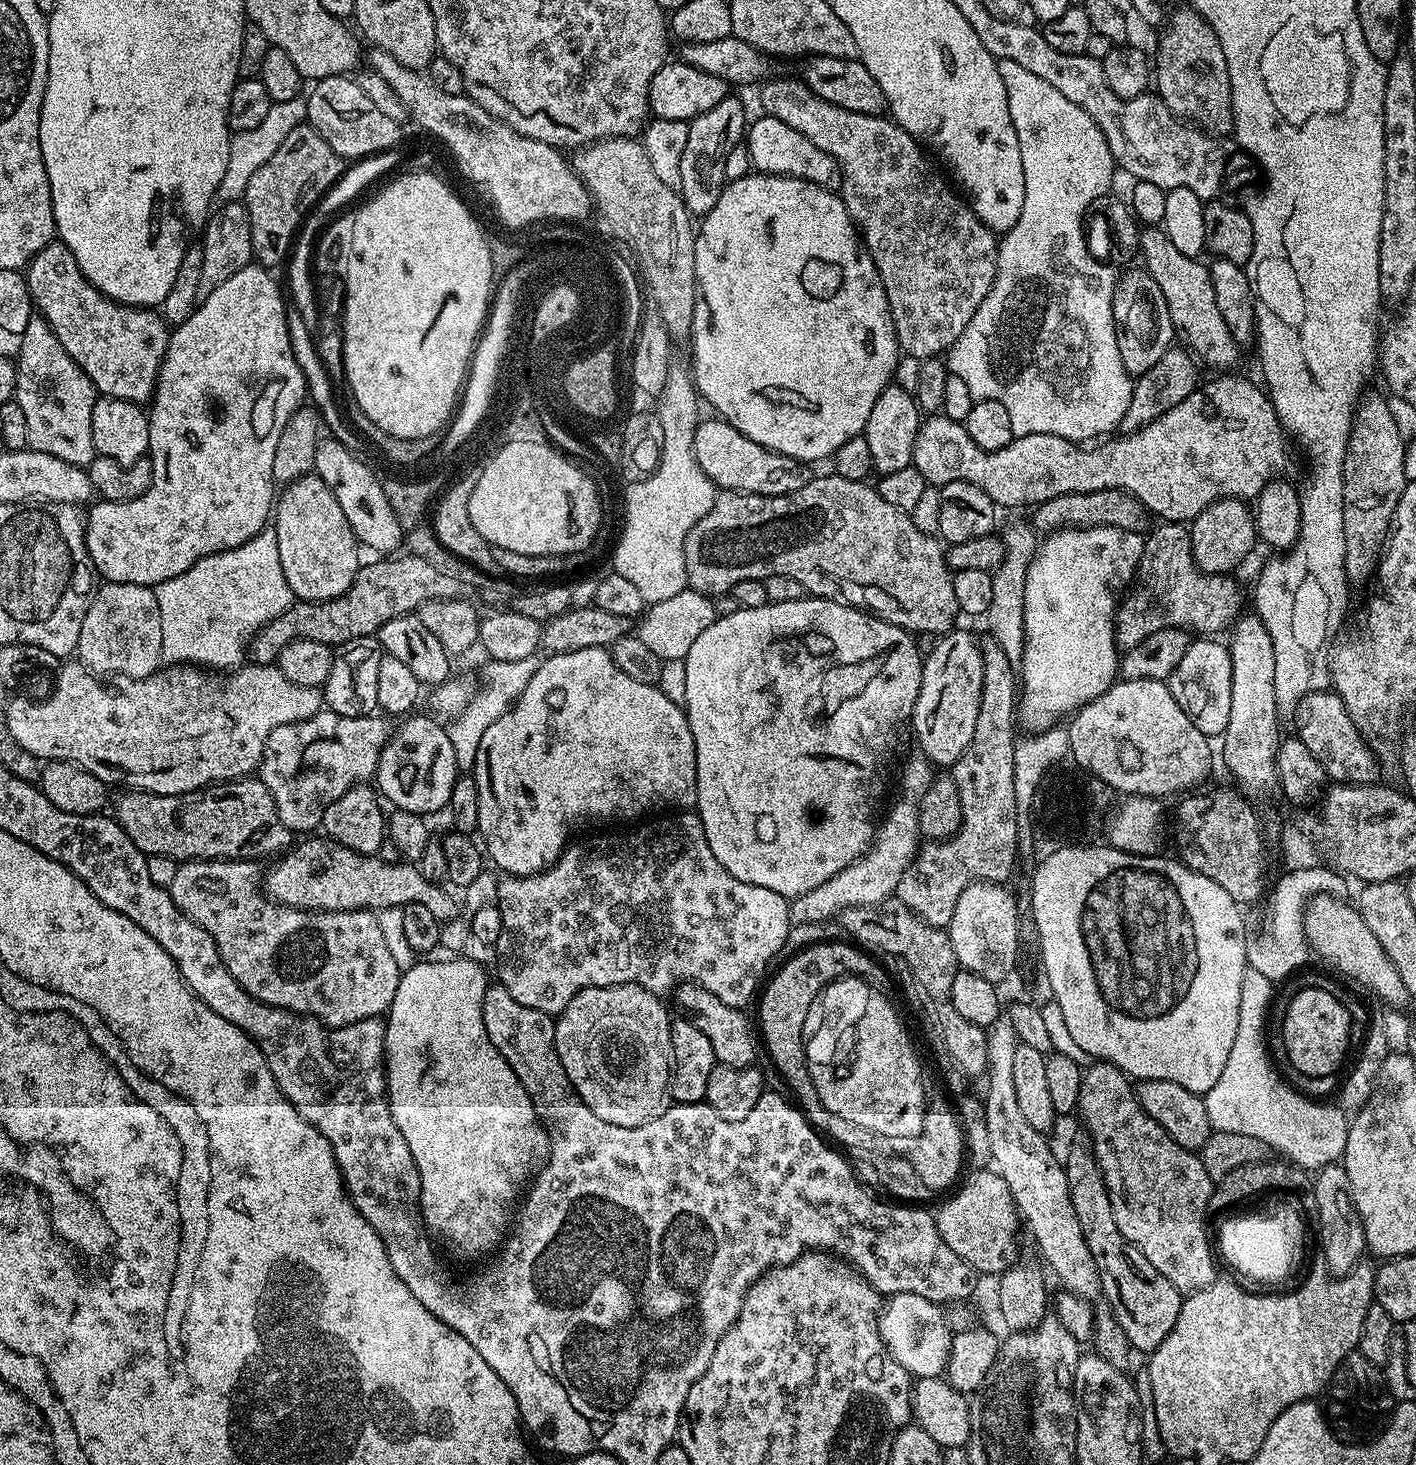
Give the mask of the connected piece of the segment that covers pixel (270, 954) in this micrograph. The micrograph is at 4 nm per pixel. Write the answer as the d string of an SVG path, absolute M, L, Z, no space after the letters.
M186 860L177 867L174 882L170 882L168 892L174 898L174 906L178 906L178 910L182 910L182 914L189 916L195 924L202 926L202 930L206 930L210 938L214 938L214 946L218 946L218 954L226 970L234 974L238 986L242 986L242 990L246 990L246 994L250 994L255 1000L261 1000L263 1004L275 1008L299 1012L301 1016L313 1016L315 1020L322 1021L330 1028L350 1026L366 1018L383 1017L394 1002L402 969L398 966L398 962L394 962L390 949L386 947L386 938L382 935L382 929L378 927L376 912L367 908L349 912L308 912L304 908L287 908L285 904L277 904L276 901L268 899L262 891L261 869L256 868L259 867L254 860Z

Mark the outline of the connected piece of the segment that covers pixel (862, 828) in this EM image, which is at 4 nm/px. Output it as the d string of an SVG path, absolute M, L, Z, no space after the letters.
M805 598L777 604L769 602L758 606L757 609L740 606L732 614L717 615L713 624L707 626L706 630L703 630L702 634L695 639L689 652L683 658L686 666L686 702L682 705L684 714L688 717L690 734L694 734L694 750L696 751L696 803L694 808L702 822L702 830L706 830L706 842L710 842L710 850L714 850L714 856L718 858L718 862L722 862L722 866L726 866L726 870L734 874L734 878L742 882L750 882L750 886L766 886L766 890L774 890L774 894L782 894L785 898L795 898L802 894L810 894L810 890L822 886L824 882L834 878L834 874L846 870L846 866L853 864L859 856L864 855L872 847L872 838L878 827L877 821L875 819L872 821L872 815L875 814L876 803L879 802L880 795L884 792L884 783L888 780L888 767L891 766L892 759L896 756L896 747L900 744L900 731L903 728L905 731L906 725L912 719L912 711L918 702L918 690L922 686L924 661L922 652L916 649L916 644L912 640L915 640L913 633L905 632L904 629L885 620L879 620L867 610L853 608L839 599L822 600L819 598Z

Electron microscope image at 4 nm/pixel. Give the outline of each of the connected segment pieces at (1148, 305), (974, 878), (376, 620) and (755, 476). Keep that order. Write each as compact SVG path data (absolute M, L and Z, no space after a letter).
M1146 270L1140 272L1128 272L1119 277L1114 290L1114 322L1116 323L1116 337L1118 338L1118 350L1122 354L1122 362L1131 376L1137 378L1146 374L1160 358L1166 354L1174 344L1174 333L1170 322L1170 310L1166 310L1166 298L1162 298L1162 290L1158 290L1158 282L1150 278Z
M991 638L981 639L980 653L982 654L984 669L982 670L982 702L978 702L978 723L974 725L974 738L970 738L970 746L966 746L962 758L958 758L958 762L953 764L950 769L950 774L958 786L958 798L962 798L962 826L948 840L921 843L919 852L912 859L912 865L906 870L906 874L902 874L894 893L895 899L899 903L905 904L916 916L935 928L947 929L950 918L954 918L954 906L958 903L958 897L962 894L962 890L966 890L966 886L970 886L979 880L988 880L991 884L1008 882L1008 879L1012 876L1012 871L1016 868L1018 826L1015 820L1014 750L1018 739L1018 733L1016 733L1016 728L1018 729L1018 672L1012 666L1010 660L1006 658L1005 651L995 640Z
M393 555L391 558L376 558L373 564L365 563L358 570L350 590L333 600L296 600L278 618L274 618L266 626L260 628L248 645L248 656L253 664L275 664L278 654L290 646L290 642L295 640L309 640L310 642L322 642L339 646L350 642L354 638L363 636L376 636L390 618L399 616L411 616L427 600L454 600L461 595L460 580L456 576L451 576L448 572L443 572L440 568L435 568L424 556L400 556Z
M719 418L701 419L694 434L694 458L702 466L702 474L716 484L717 489L726 492L745 492L751 496L781 496L802 490L814 479L809 465L786 454L778 454L739 432L726 420Z

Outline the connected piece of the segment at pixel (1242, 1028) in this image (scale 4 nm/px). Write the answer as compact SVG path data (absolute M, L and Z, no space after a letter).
M1251 966L1242 974L1242 995L1238 997L1238 1034L1234 1034L1234 1047L1230 1049L1230 1058L1226 1058L1226 1066L1222 1075L1209 1092L1203 1093L1206 1114L1210 1118L1213 1129L1230 1134L1250 1134L1250 1138L1258 1138L1258 1142L1266 1142L1269 1149L1276 1148L1281 1157L1305 1170L1319 1170L1327 1164L1335 1164L1343 1157L1348 1137L1349 1117L1335 1103L1319 1104L1316 1100L1307 1100L1299 1096L1288 1084L1280 1081L1278 1073L1272 1069L1268 1061L1268 1048L1264 1045L1264 1019L1268 1016L1268 1003L1272 1000L1274 981L1266 978L1259 970Z

